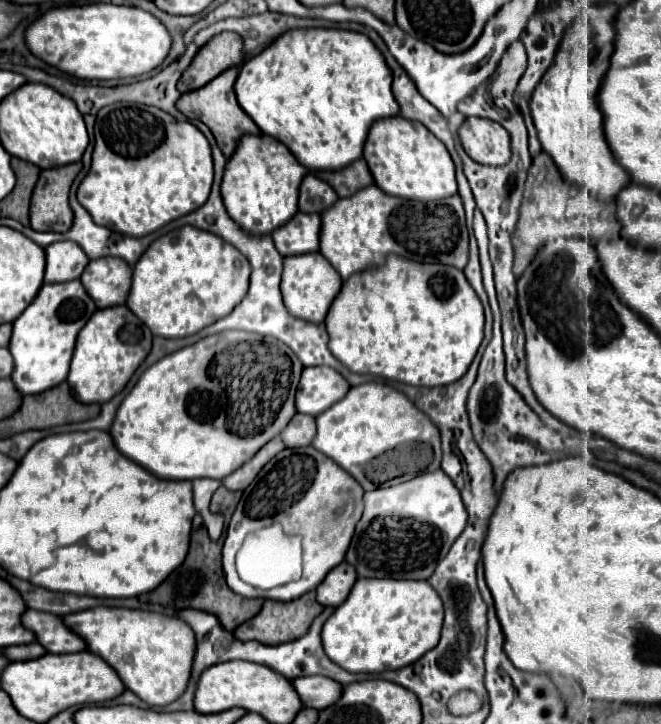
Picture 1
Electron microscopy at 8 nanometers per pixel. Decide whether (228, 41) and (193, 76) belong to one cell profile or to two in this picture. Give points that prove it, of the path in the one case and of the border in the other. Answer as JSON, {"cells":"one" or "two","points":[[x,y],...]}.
{"cells":"one","points":[[212,71]]}

